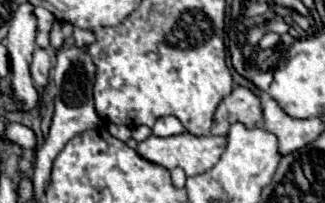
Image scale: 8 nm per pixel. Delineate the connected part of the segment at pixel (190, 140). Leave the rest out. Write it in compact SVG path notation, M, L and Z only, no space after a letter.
M184 132L184 134L172 136L172 138L150 136L144 142L138 142L136 152L144 160L148 160L152 164L158 164L158 166L162 166L166 170L174 170L178 166L178 168L182 168L186 172L186 176L198 176L198 174L208 172L220 160L220 154L224 152L224 146L226 146L224 136L192 136L192 134Z

